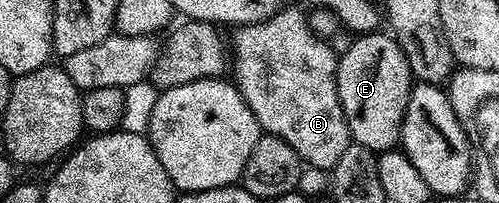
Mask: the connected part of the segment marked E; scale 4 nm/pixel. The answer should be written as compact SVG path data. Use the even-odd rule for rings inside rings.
M374 31L363 33L352 38L353 42L337 59L337 94L345 122L349 128L349 136L364 149L373 150L374 154L384 153L392 149L401 140L401 120L405 114L405 103L415 84L415 78L409 69L407 55L399 47L399 43L388 32Z

